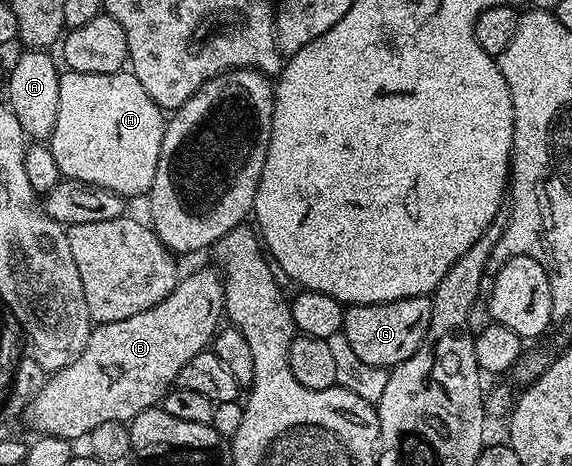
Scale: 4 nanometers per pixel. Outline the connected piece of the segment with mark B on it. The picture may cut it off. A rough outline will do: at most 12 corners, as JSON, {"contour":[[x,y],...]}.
{"contour":[[215,269],[99,323],[27,403],[37,435],[129,423],[225,317]]}

